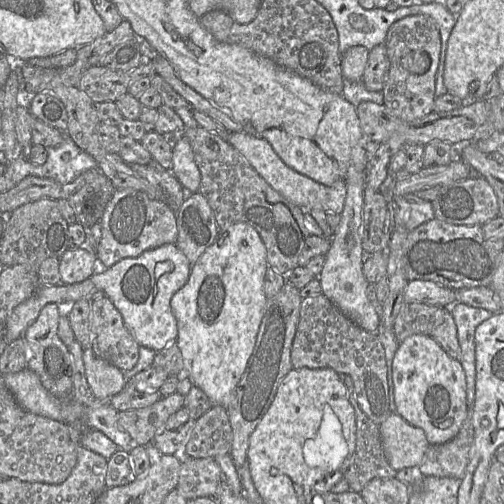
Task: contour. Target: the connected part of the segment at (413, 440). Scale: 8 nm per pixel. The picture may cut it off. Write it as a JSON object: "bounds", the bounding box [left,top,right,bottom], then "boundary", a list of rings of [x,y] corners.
{"bounds":[379,412,431,471],"boundary":[[[391,412],[379,428],[385,456],[392,468],[399,471],[421,464],[431,446],[421,428],[409,424],[397,412]]]}

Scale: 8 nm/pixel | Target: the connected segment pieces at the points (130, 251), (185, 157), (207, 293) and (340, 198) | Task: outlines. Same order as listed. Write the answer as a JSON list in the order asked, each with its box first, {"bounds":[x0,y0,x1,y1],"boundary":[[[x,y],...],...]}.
[{"bounds":[96,189,177,273],"boundary":[[[118,189],[103,214],[101,238],[96,246],[96,273],[104,272],[122,259],[138,257],[165,244],[176,244],[177,238],[177,217],[166,202],[152,199],[142,191]]]},{"bounds":[172,135,201,194],"boundary":[[[184,135],[172,149],[172,168],[174,176],[187,194],[199,191],[201,175],[195,162],[188,138]]]},{"bounds":[171,222,266,407],"boundary":[[[239,222],[220,229],[217,240],[192,265],[187,283],[171,298],[171,309],[177,321],[177,339],[184,373],[193,385],[202,389],[213,405],[227,407],[253,353],[257,334],[266,311],[266,247],[259,233],[249,224]]]},{"bounds":[227,132,346,214],"boundary":[[[233,132],[229,134],[227,141],[242,154],[248,163],[274,190],[289,202],[299,207],[303,211],[303,214],[310,213],[312,209],[320,209],[326,213],[342,213],[346,199],[345,180],[338,180],[331,186],[325,186],[296,172],[282,161],[267,140],[256,134]]]}]

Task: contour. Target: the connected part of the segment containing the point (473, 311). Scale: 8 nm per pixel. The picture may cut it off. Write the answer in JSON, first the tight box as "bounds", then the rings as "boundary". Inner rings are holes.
{"bounds":[450,302,494,409],"boundary":[[[456,302],[450,307],[457,327],[458,342],[461,349],[461,364],[466,376],[466,398],[468,409],[473,408],[476,388],[475,330],[494,313]]]}

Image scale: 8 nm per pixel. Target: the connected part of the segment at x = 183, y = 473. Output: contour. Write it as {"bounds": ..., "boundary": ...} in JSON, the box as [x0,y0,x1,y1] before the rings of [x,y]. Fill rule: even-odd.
{"bounds":[176,458,221,500],"boundary":[[[182,458],[176,490],[186,500],[198,497],[215,499],[221,482],[221,469],[215,458]]]}

